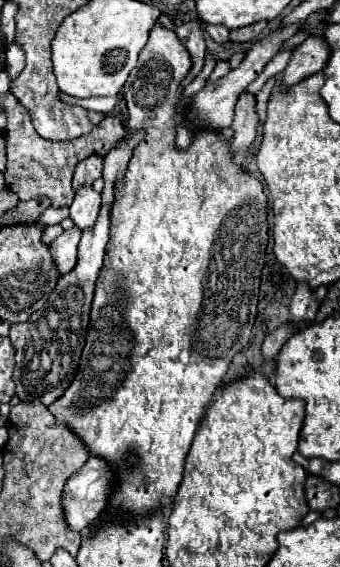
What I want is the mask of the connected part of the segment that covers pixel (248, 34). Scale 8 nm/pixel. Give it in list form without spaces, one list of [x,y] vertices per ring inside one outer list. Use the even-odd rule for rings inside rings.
[[[257,22],[257,24],[253,24],[253,26],[245,26],[245,28],[241,28],[241,30],[231,30],[229,38],[231,38],[231,42],[239,42],[239,44],[243,44],[243,42],[255,40],[255,38],[263,32],[265,26],[267,26],[267,22]]]

